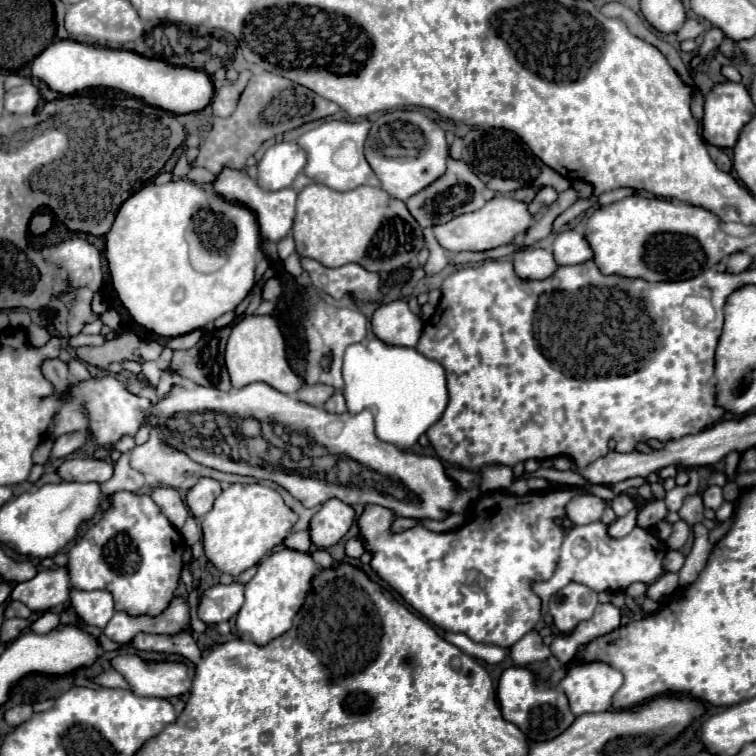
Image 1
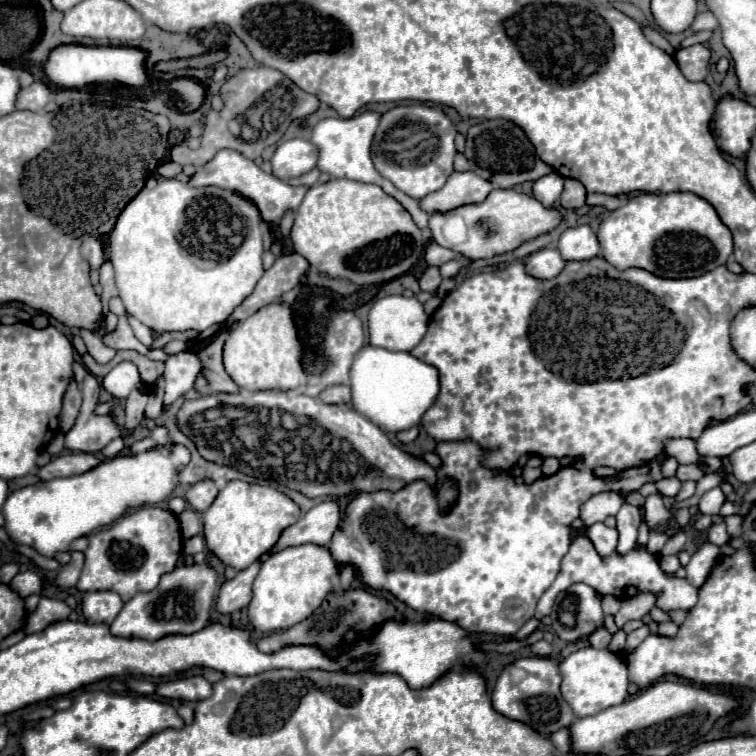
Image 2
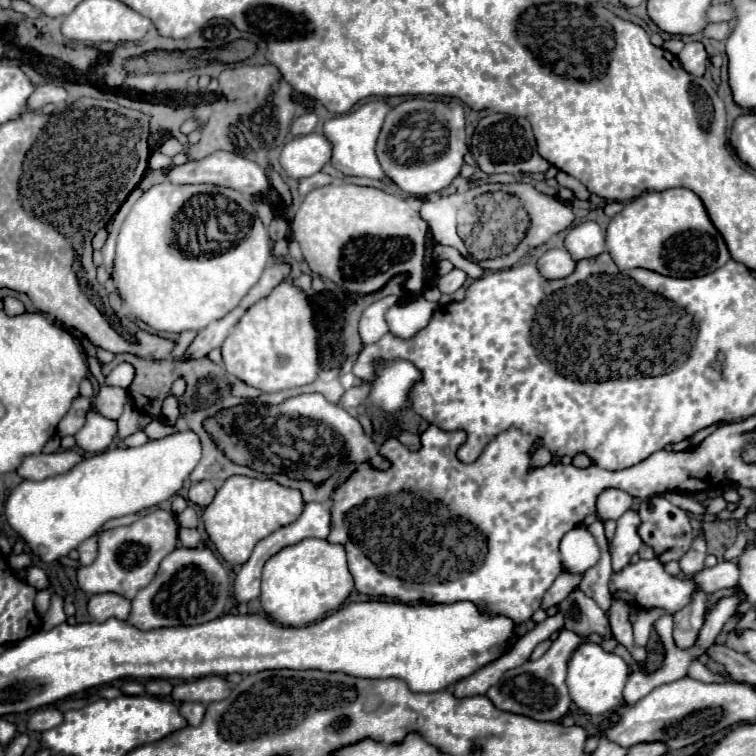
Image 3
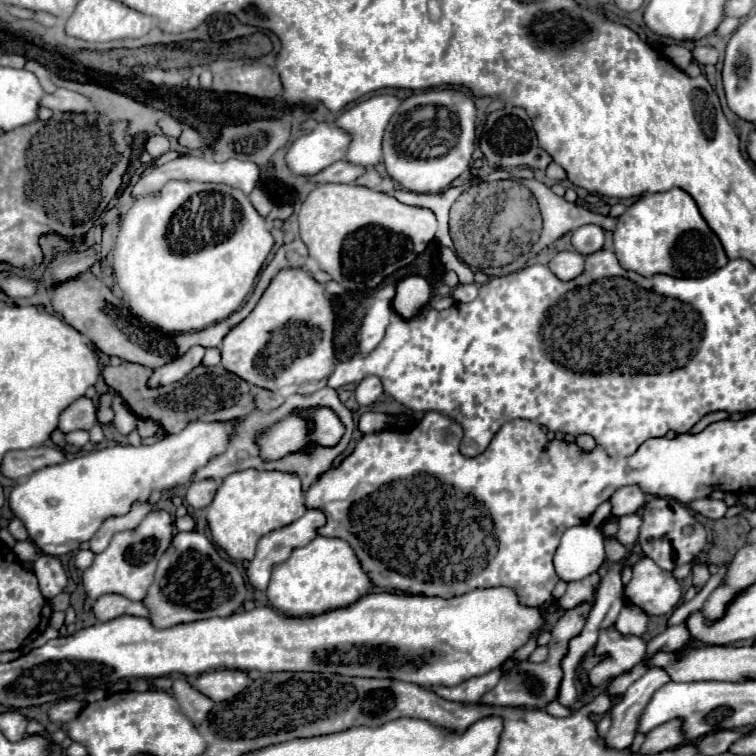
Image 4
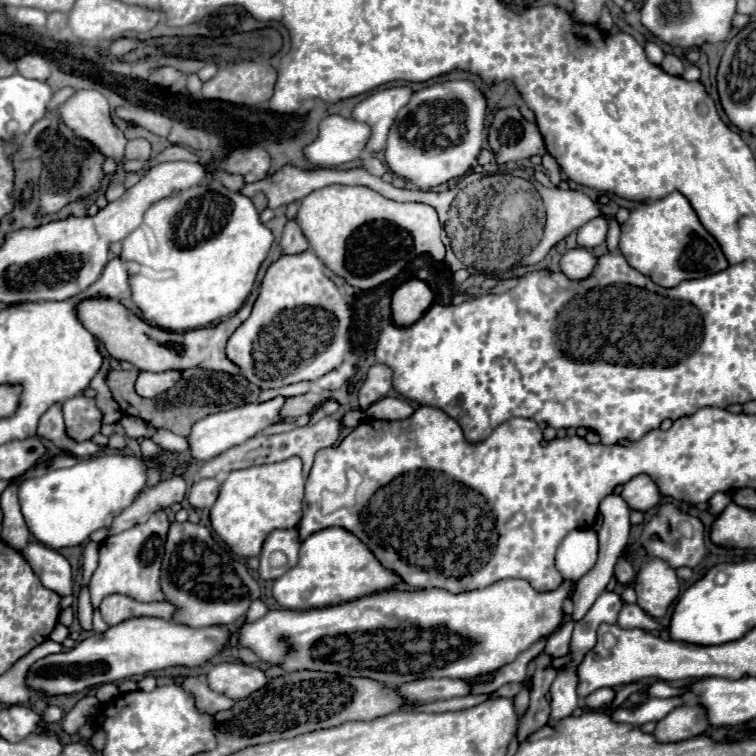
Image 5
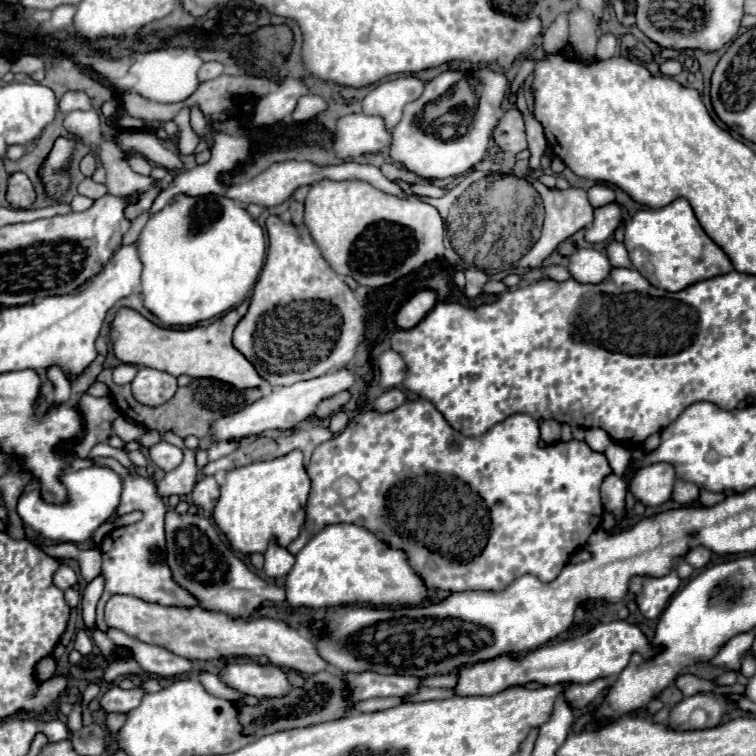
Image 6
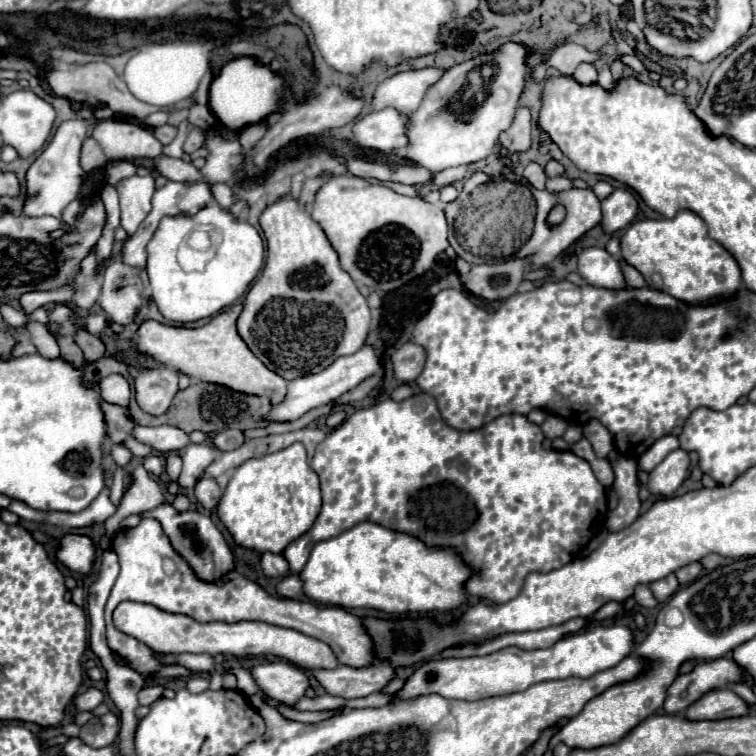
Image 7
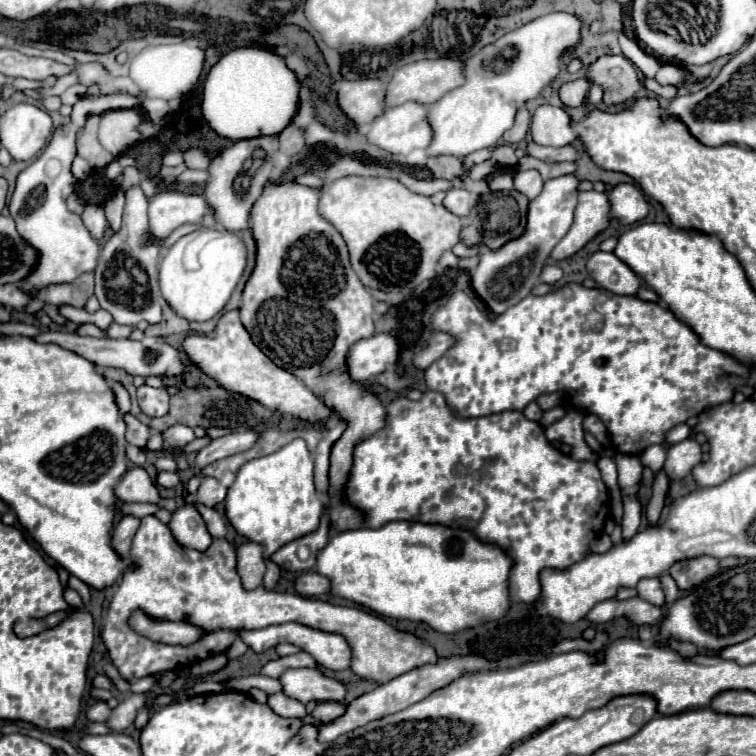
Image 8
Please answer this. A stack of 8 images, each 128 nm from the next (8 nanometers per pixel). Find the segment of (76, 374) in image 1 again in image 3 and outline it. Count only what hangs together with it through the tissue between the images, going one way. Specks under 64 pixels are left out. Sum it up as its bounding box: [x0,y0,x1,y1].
[74,410,118,454]

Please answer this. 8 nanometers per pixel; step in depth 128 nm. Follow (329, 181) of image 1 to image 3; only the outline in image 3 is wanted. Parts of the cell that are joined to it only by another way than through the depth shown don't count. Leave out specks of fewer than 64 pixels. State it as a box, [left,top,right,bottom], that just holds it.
[322,100,396,190]

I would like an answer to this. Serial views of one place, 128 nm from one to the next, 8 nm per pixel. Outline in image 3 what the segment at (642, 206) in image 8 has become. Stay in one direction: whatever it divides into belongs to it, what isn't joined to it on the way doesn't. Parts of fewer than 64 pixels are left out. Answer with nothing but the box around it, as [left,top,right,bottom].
[564,222,606,262]

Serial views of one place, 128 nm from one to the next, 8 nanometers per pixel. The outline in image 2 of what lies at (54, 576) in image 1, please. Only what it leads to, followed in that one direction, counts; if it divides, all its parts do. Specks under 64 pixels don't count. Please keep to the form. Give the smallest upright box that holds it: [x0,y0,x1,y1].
[10,552,84,598]

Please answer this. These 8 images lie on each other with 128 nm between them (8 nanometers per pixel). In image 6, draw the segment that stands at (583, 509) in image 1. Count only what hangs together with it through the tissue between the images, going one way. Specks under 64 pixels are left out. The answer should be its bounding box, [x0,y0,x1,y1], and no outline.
[628,464,676,506]

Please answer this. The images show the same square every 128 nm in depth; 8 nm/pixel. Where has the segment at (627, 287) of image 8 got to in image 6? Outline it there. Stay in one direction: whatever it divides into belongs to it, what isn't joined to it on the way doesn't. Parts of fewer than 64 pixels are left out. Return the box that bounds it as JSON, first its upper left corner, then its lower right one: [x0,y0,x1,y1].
[568,248,612,284]

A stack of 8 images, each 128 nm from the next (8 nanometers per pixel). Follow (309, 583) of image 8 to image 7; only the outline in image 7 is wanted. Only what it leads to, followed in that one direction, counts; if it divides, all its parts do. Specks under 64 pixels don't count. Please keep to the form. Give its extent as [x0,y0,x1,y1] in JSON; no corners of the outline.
[276,574,302,600]

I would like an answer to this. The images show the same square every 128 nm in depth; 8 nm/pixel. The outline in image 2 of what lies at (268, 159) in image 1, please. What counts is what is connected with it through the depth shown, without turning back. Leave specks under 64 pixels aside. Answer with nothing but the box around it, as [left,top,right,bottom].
[270,138,318,182]

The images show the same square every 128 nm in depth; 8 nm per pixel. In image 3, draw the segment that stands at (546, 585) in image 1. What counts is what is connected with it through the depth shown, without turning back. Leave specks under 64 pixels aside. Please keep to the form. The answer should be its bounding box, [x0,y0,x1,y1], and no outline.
[542,560,696,614]

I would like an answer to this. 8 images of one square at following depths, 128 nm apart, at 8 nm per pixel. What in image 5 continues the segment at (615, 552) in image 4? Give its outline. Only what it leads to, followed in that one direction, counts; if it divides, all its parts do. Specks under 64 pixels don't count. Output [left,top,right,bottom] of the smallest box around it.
[616,554,636,584]

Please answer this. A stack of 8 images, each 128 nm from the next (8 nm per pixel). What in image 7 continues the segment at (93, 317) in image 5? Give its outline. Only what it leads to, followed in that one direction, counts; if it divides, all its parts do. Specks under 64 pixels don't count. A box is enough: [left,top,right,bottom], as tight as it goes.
[134,304,286,402]

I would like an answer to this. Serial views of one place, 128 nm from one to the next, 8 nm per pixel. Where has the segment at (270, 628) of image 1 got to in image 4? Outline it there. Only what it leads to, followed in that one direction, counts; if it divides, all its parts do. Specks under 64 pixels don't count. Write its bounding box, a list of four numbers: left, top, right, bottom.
[266,536,370,616]

